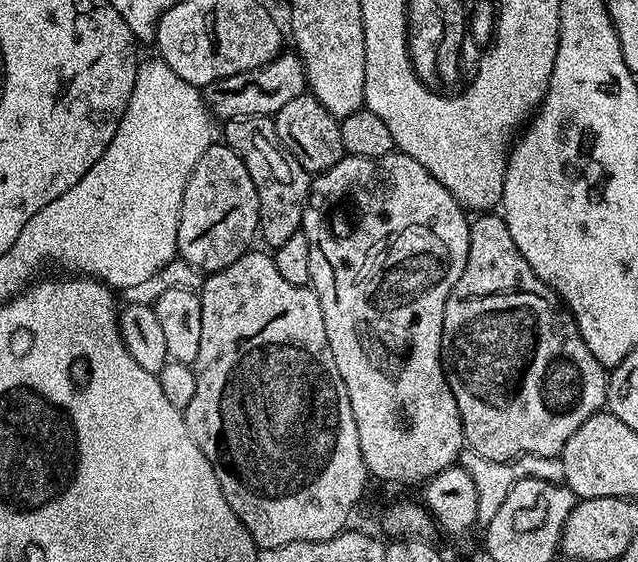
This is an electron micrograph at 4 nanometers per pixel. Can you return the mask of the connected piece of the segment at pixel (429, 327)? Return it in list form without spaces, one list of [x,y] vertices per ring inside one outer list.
[[[400,151],[375,159],[346,155],[339,163],[335,163],[335,167],[316,174],[309,186],[309,203],[303,211],[301,228],[307,235],[307,243],[311,243],[311,288],[319,299],[319,307],[323,307],[323,327],[327,327],[327,343],[331,347],[335,367],[339,367],[343,387],[347,387],[347,399],[351,399],[351,411],[355,415],[355,427],[359,431],[359,451],[363,451],[363,459],[370,474],[381,481],[425,483],[430,477],[452,466],[458,460],[461,449],[466,447],[465,427],[461,422],[459,407],[441,365],[445,304],[451,295],[451,287],[459,283],[459,275],[463,275],[463,267],[467,267],[471,221],[465,216],[466,210],[453,198],[451,191],[447,191],[447,187],[443,187],[443,183],[439,183],[439,179],[435,179],[435,175],[431,175],[431,171],[423,167],[423,163],[415,163],[415,159]]]

